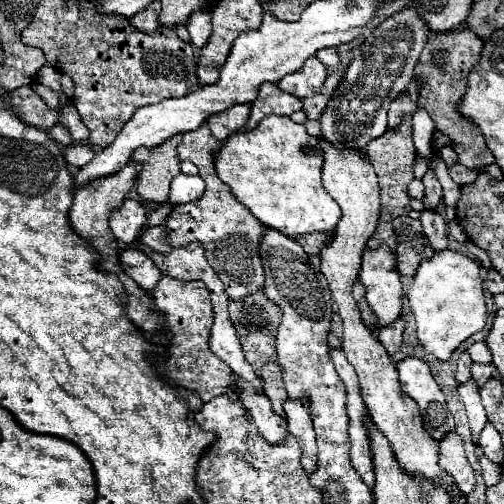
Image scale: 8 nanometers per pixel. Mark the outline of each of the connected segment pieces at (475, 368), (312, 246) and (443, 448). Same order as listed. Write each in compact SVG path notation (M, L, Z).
M472 364L472 378L478 386L484 386L484 382L494 374L494 366L492 364Z
M326 232L308 234L308 236L302 236L302 238L296 238L296 242L304 248L306 254L320 254L330 240L332 240L332 232L330 234L326 234Z
M450 432L446 434L446 438L440 440L440 466L454 478L456 486L464 496L468 496L474 490L476 476L466 460L464 442L456 432Z

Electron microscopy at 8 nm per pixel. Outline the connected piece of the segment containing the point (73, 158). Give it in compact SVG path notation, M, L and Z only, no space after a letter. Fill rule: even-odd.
M76 144L76 146L66 148L66 162L76 168L88 164L92 158L94 158L94 150L86 144Z

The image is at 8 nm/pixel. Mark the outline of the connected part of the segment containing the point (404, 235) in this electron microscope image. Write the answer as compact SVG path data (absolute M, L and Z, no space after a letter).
M410 216L394 218L394 232L398 234L398 248L396 248L396 264L398 272L404 276L414 276L416 268L422 260L434 256L434 250L422 230L420 220Z

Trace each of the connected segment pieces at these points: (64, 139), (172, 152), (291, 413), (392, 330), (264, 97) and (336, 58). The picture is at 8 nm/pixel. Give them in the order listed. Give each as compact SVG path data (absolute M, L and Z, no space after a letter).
M61 124L53 126L49 130L49 136L64 146L68 146L73 142L68 134L68 131Z
M178 134L174 138L168 138L154 150L136 150L132 160L142 164L136 176L136 192L144 202L168 202L170 182L180 172L180 160L176 154L178 138L182 136Z
M286 400L284 412L288 418L288 430L294 434L294 438L302 448L302 468L312 474L314 470L318 470L318 458L316 458L316 436L308 406L302 400Z
M398 318L398 322L394 322L394 326L380 328L380 332L378 332L378 340L382 342L382 346L386 348L386 352L388 352L390 356L394 356L394 354L400 350L404 326L406 326L406 320Z
M274 84L274 86L262 86L262 90L258 92L258 98L252 102L250 108L252 108L252 114L246 126L248 132L254 130L264 116L270 116L270 114L290 116L294 110L302 108L302 100L278 90L278 86Z
M326 48L326 50L320 50L316 54L316 58L326 66L328 72L334 72L340 68L340 54L336 52L336 48Z

